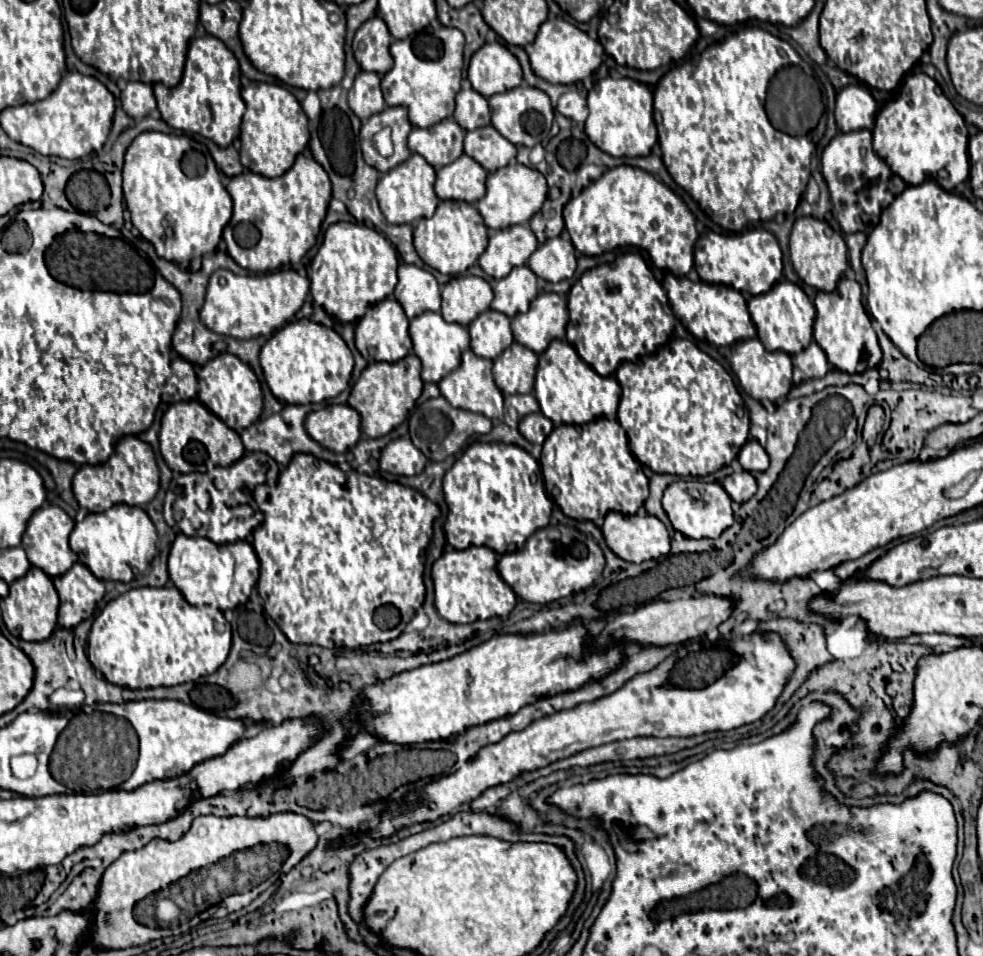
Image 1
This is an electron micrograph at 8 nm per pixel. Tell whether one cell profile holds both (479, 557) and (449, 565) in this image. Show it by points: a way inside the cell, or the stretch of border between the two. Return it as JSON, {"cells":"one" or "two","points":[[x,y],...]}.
{"cells":"one","points":[[471,551],[448,561]]}

